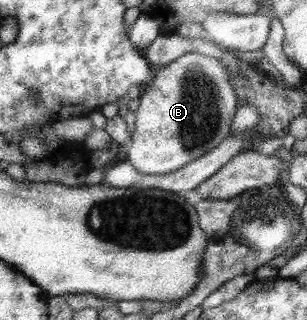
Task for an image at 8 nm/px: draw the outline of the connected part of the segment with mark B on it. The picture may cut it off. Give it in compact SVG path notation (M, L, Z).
M186 52L170 64L154 68L150 86L139 96L140 104L134 112L135 120L128 142L129 148L126 150L126 161L136 172L156 176L174 172L187 162L206 155L229 136L229 126L239 107L236 98L226 69L214 57Z

